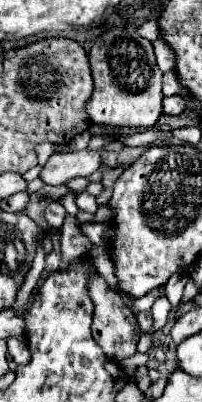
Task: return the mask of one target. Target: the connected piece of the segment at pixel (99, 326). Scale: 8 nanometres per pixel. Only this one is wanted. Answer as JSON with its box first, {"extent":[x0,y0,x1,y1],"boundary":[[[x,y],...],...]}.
{"extent":[88,273,140,361],"boundary":[[[98,273],[88,277],[88,293],[90,299],[94,303],[94,323],[92,323],[92,335],[96,339],[96,343],[102,347],[104,355],[112,361],[122,361],[130,355],[136,353],[136,343],[140,339],[140,329],[138,329],[138,321],[134,317],[134,313],[122,303],[122,299],[118,299],[118,293],[106,283],[104,277],[100,277]]]}

